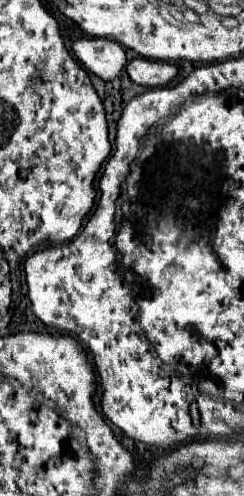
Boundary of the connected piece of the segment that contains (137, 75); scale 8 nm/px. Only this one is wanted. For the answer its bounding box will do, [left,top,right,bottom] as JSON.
[126,58,176,86]

